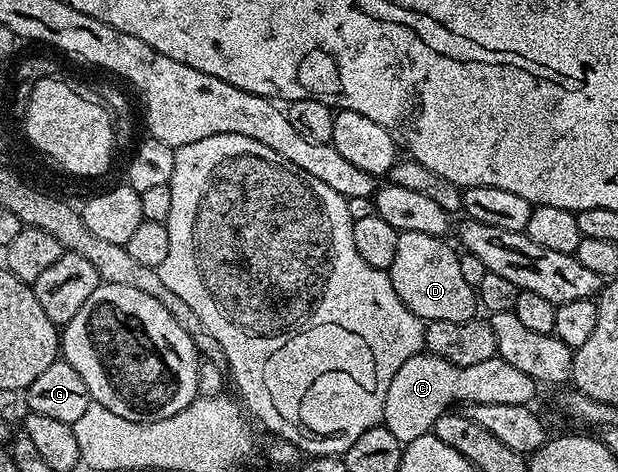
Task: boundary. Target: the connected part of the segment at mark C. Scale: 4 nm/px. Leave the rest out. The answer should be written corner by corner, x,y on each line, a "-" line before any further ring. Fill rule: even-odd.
430,352
414,354
400,365
385,394
383,426
404,445
429,434
436,419
453,407
472,404
531,404
538,384
503,358
494,356
477,365
456,366

